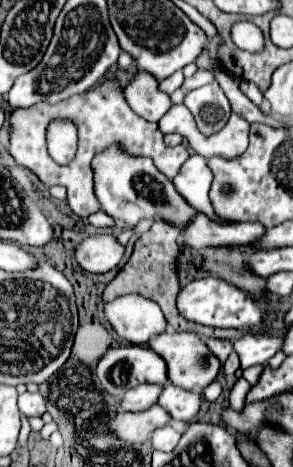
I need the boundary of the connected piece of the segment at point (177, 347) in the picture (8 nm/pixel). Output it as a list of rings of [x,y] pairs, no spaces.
[[[163,332],[155,338],[151,338],[149,346],[167,362],[169,380],[179,388],[203,392],[219,374],[221,362],[211,354],[211,350],[205,346],[205,342],[193,332],[171,332],[171,334]]]

